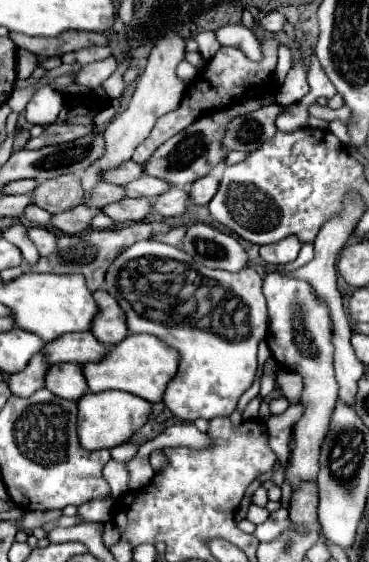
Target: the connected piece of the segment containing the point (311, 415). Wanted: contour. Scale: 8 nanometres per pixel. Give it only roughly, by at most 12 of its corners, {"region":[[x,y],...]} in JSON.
{"region":[[264,277],[268,343],[304,377],[288,481],[314,481],[338,403],[330,313],[310,283]]}

